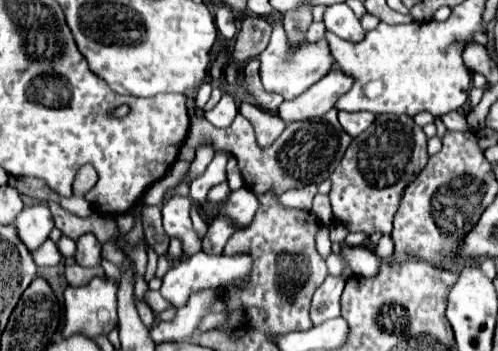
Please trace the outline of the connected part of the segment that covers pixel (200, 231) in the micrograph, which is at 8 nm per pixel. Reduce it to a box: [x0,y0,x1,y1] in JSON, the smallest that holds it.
[190,204,208,238]

